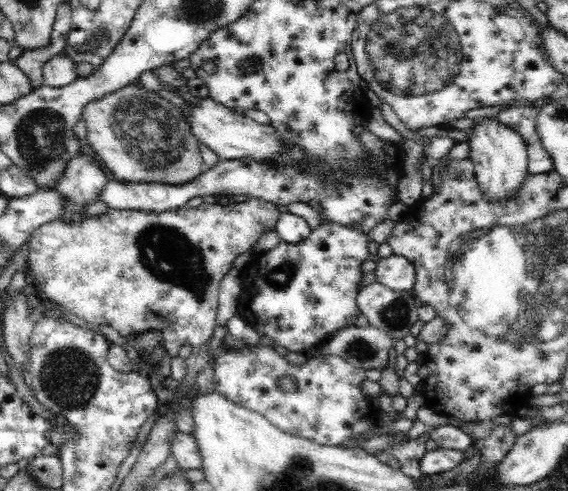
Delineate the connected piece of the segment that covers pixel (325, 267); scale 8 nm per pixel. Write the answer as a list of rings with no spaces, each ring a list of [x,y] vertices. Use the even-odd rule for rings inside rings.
[[[323,222],[310,236],[296,244],[280,241],[274,248],[257,253],[240,271],[242,292],[238,297],[238,310],[244,322],[254,328],[260,337],[284,352],[308,352],[316,340],[329,338],[336,331],[354,326],[354,316],[361,317],[355,307],[356,284],[364,280],[359,266],[367,259],[372,241],[366,234],[344,228],[339,224]]]

